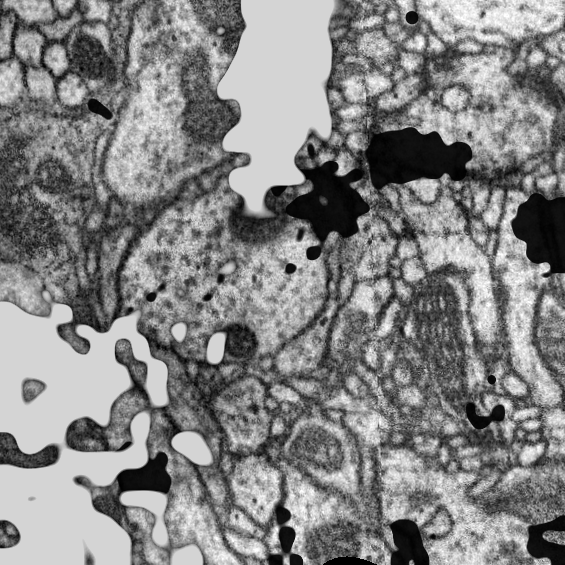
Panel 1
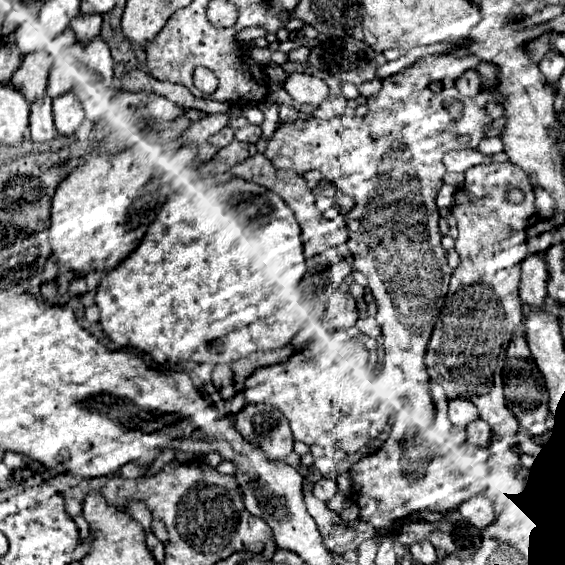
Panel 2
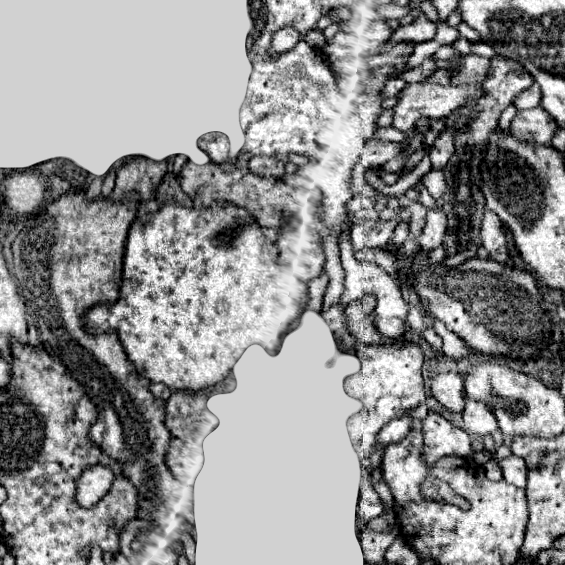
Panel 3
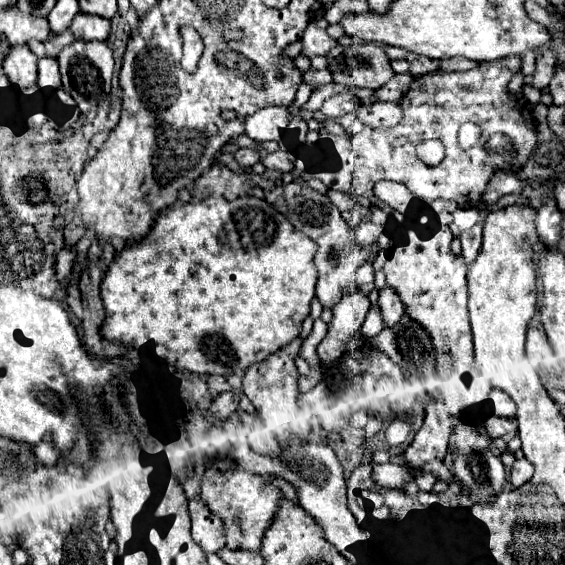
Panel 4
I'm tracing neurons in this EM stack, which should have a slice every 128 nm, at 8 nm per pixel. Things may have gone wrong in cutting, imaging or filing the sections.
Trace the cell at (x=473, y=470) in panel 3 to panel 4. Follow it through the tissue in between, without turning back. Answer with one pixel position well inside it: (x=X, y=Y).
(x=536, y=542)

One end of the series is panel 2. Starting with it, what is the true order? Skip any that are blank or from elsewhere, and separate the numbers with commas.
2, 4, 1, 3

